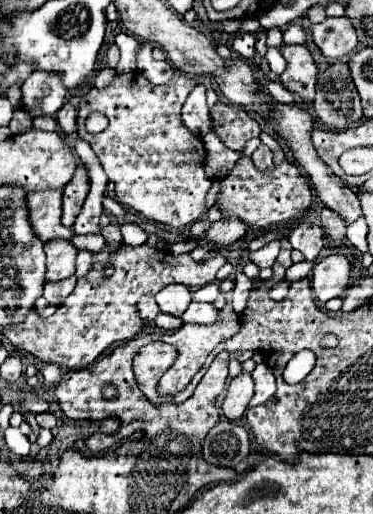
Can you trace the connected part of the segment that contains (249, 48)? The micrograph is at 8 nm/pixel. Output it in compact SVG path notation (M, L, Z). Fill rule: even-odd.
M248 32L238 34L238 36L234 38L232 48L234 48L234 52L236 52L236 54L240 54L242 58L252 60L252 56L254 56L254 52L256 52L256 48L254 48L254 36L252 36L252 34L248 34Z

